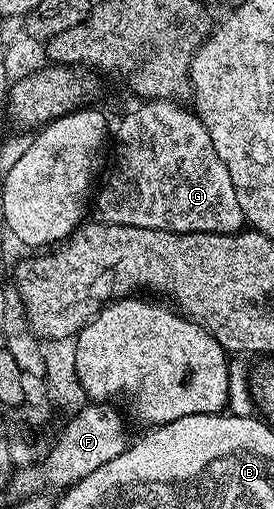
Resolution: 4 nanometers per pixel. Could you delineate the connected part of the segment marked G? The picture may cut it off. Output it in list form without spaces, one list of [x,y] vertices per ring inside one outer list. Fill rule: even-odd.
[[[154,100],[154,101],[146,101],[143,103],[140,103],[139,106],[135,110],[127,113],[123,120],[120,122],[117,132],[115,134],[115,140],[111,142],[111,148],[113,144],[113,150],[111,152],[111,158],[107,164],[107,168],[105,170],[105,174],[103,176],[103,180],[98,183],[97,186],[97,191],[99,190],[98,194],[96,191],[96,194],[94,195],[93,198],[93,207],[95,206],[95,216],[94,219],[100,223],[100,224],[107,224],[107,225],[127,225],[127,226],[139,226],[140,229],[167,229],[168,232],[177,232],[177,233],[236,233],[240,231],[243,227],[244,224],[246,223],[246,219],[244,214],[242,213],[242,210],[239,207],[239,202],[238,199],[235,195],[235,188],[233,187],[231,183],[231,176],[229,175],[227,171],[227,166],[223,165],[222,160],[219,158],[218,154],[215,153],[215,146],[214,143],[211,142],[211,138],[209,133],[206,130],[206,127],[203,126],[202,120],[197,117],[196,113],[192,110],[186,107],[185,109],[184,105],[175,103],[172,100]]]

